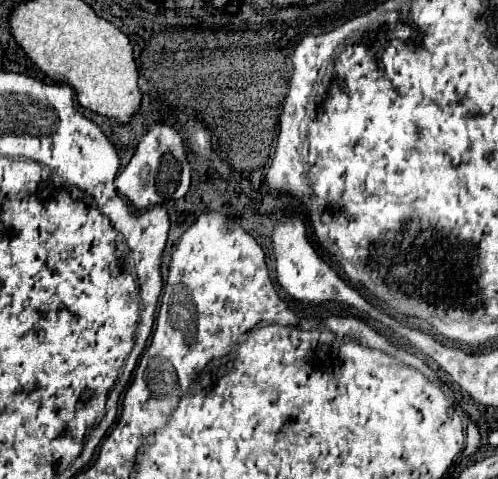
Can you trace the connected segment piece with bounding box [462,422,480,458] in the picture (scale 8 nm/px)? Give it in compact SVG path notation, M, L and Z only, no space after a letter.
M470 422L468 424L468 440L466 440L466 456L462 456L462 458L472 456L478 450L478 446L480 446L480 432L478 432L476 424Z

